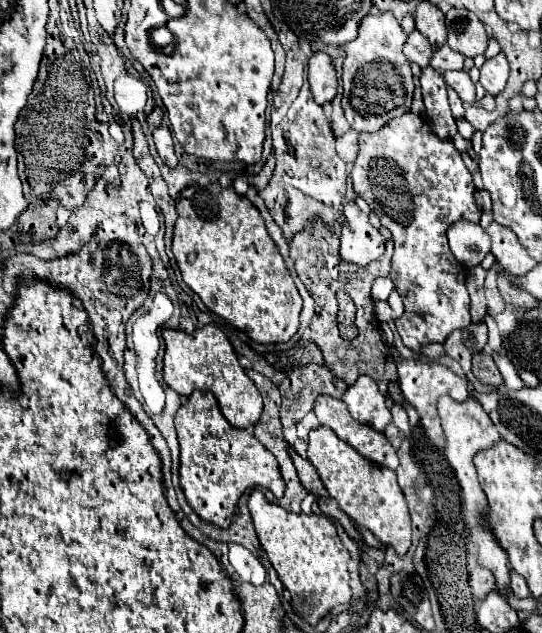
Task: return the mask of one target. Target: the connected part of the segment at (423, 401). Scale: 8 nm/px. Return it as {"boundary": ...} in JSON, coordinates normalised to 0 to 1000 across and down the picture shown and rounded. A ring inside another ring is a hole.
{"boundary":[[[747,567],[740,570],[736,577],[736,608],[740,608],[740,618],[747,624],[747,630],[769,646],[773,659],[777,659],[777,671],[784,678],[784,684],[792,687],[792,694],[806,703],[806,706],[817,706],[817,678],[810,671],[810,656],[806,656],[806,630],[814,627],[814,618],[821,618],[825,624],[832,624],[839,633],[858,633],[865,618],[862,618],[862,602],[843,596],[828,580],[821,577],[792,577],[784,570],[773,570],[773,567]]]}

